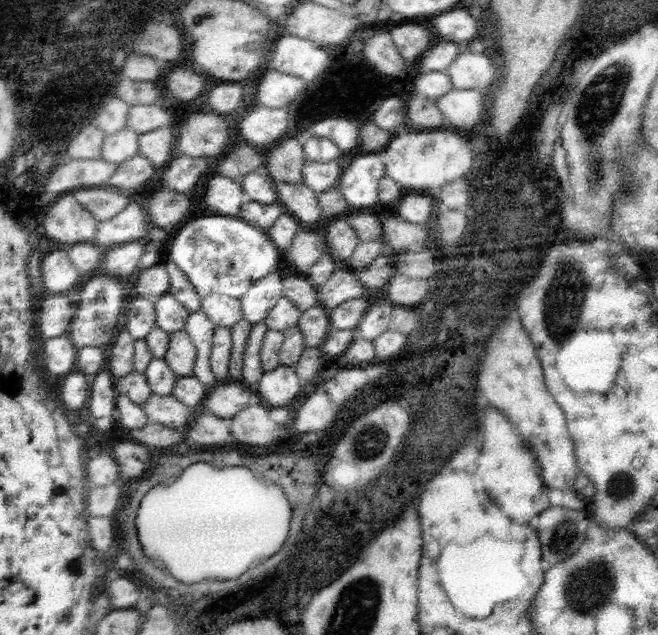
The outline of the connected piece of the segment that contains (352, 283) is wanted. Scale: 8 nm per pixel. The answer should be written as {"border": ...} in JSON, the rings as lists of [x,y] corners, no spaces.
{"border":[[[339,264],[332,276],[324,284],[316,286],[316,289],[320,306],[327,311],[364,294],[364,284],[345,264]]]}

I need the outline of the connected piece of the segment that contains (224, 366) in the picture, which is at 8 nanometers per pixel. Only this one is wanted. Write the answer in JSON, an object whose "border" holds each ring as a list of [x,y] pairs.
{"border":[[[216,326],[212,337],[212,348],[210,351],[210,366],[217,384],[229,381],[229,362],[233,340],[231,328]]]}

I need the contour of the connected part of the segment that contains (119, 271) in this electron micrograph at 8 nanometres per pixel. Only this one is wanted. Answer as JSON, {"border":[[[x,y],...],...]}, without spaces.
{"border":[[[130,242],[130,244],[122,244],[114,250],[105,250],[104,262],[108,276],[135,276],[139,271],[136,266],[142,254],[144,254],[144,246],[138,242]]]}

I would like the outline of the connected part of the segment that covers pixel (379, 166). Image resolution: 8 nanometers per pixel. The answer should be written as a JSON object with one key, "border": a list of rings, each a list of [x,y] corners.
{"border":[[[376,154],[360,155],[344,168],[336,186],[353,209],[378,204],[380,180],[386,176],[384,163]]]}

